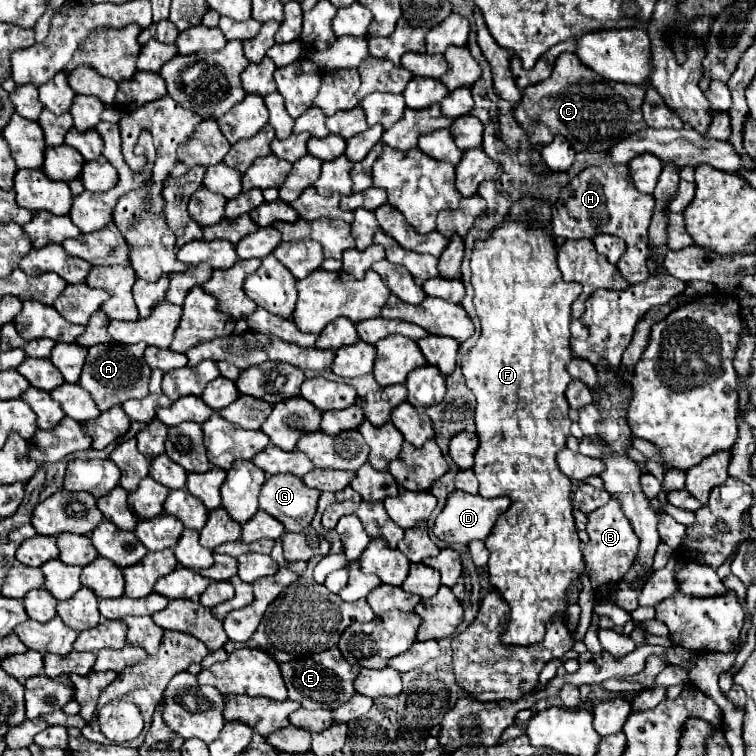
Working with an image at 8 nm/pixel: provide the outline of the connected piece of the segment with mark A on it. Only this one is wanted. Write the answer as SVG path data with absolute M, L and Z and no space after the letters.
M95 344L89 348L81 380L79 384L93 396L99 410L109 410L115 404L123 404L129 398L145 398L149 394L147 384L151 376L151 368L143 358L143 350L147 344Z

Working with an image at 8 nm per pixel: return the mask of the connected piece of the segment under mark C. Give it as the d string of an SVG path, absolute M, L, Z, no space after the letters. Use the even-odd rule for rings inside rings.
M565 52L555 62L555 68L547 80L523 90L521 102L519 102L519 106L515 106L515 120L519 122L519 126L523 128L523 132L529 136L529 140L533 144L545 146L553 140L553 136L561 134L571 142L575 152L605 152L605 150L613 148L619 140L625 140L627 136L645 128L643 112L641 112L645 92L647 92L647 86L643 88L643 86L635 86L635 84L603 80L601 76L591 72L591 68L585 68L583 64L579 64L577 56Z

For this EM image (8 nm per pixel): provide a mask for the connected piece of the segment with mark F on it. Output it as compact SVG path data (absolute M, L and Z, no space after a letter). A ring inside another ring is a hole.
M509 218L491 232L487 242L475 242L471 252L471 286L475 288L473 304L483 330L477 344L463 356L461 368L467 388L477 398L475 424L479 448L475 450L473 472L479 480L479 494L484 498L511 498L511 506L499 516L495 528L485 538L485 546L491 552L487 562L489 582L509 606L501 644L515 646L531 646L543 640L545 626L553 618L565 614L569 590L583 590L581 574L585 572L581 540L577 538L571 508L571 482L555 464L555 454L559 448L565 448L565 436L571 426L567 414L569 404L565 400L565 388L571 376L565 366L571 360L571 302L583 288L581 284L561 280L555 256L557 248L551 234L539 228L525 228Z

